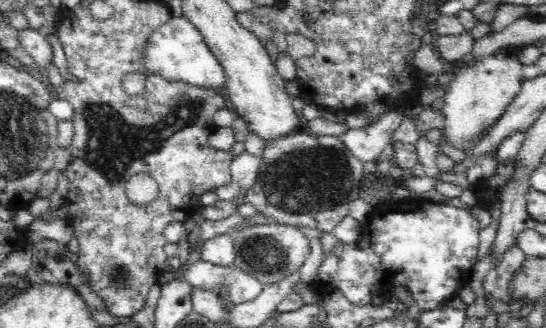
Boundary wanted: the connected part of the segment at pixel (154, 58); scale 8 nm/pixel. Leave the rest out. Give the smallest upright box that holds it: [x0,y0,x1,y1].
[144,17,224,92]

